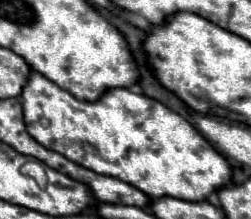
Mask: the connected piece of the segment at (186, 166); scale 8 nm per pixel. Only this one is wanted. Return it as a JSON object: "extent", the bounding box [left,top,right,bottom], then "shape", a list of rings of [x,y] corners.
{"extent":[20,72,230,202],"shape":[[[30,72],[28,82],[20,94],[24,124],[28,134],[48,150],[54,150],[68,160],[94,170],[96,174],[112,176],[122,182],[132,184],[150,198],[182,198],[190,202],[206,200],[212,192],[230,182],[230,164],[226,158],[214,150],[214,146],[180,114],[172,112],[158,100],[144,94],[134,94],[128,88],[110,88],[96,102],[76,100],[70,92],[62,90],[40,72]]]}

